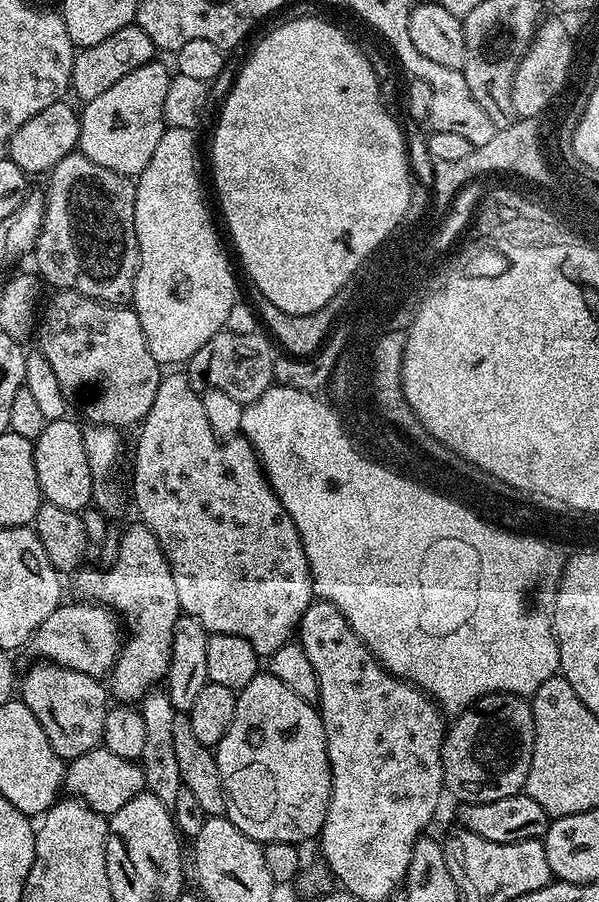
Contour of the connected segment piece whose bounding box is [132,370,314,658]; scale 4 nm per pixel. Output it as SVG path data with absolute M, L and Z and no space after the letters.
M183 371L169 372L172 372L169 376L168 373L161 375L158 394L154 394L154 406L150 406L146 418L138 428L140 437L136 440L136 457L132 460L132 496L136 499L137 510L140 511L139 519L156 535L164 551L164 557L172 567L181 613L198 618L198 622L202 622L202 626L208 629L209 633L238 634L238 638L246 638L250 646L254 646L254 650L261 658L270 657L274 654L274 650L286 646L297 635L302 614L306 614L306 610L314 603L312 572L308 568L302 538L294 526L294 518L290 518L286 506L282 506L282 502L269 486L251 442L240 434L227 437L222 442L221 437L216 436L214 430L210 430L210 418L206 418L201 393L192 389L192 384Z

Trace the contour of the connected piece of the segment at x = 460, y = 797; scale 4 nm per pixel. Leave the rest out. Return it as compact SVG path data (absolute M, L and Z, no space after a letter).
M495 692L493 696L484 696L482 699L477 700L475 705L471 708L465 708L463 712L455 717L456 720L447 725L444 734L444 745L440 751L442 758L442 766L444 767L444 786L447 795L453 796L456 802L463 802L469 804L470 802L494 802L498 798L510 798L511 796L521 795L524 791L524 783L528 777L530 770L530 758L534 750L534 714L532 713L531 703L525 697L515 696L509 692Z

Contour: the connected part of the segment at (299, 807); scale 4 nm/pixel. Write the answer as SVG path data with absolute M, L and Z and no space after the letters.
M267 670L261 671L254 678L250 678L250 682L246 687L239 689L236 697L234 722L230 722L230 730L226 730L226 738L222 738L222 742L216 745L214 751L218 762L218 774L222 774L222 786L224 793L228 796L226 815L230 822L234 822L234 826L238 826L238 830L242 830L242 834L246 834L252 840L259 840L261 845L286 842L300 846L303 845L303 840L315 841L319 837L322 826L326 822L326 814L330 806L330 794L332 793L332 771L326 750L324 723L319 711L302 698L298 698L298 694L294 694L294 690L290 690L290 686L278 682L278 678L274 678L272 673Z

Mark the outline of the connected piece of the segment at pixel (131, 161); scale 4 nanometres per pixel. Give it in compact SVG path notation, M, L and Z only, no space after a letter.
M159 62L146 66L138 66L138 70L130 70L126 78L118 78L110 90L98 94L98 98L87 101L80 112L80 142L78 151L90 162L98 166L106 166L106 170L114 170L118 174L129 178L139 177L146 166L150 166L150 157L158 146L158 138L162 138L164 129L164 107L166 106L166 92L172 81L170 68Z

